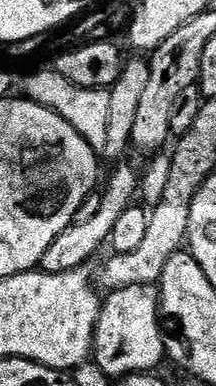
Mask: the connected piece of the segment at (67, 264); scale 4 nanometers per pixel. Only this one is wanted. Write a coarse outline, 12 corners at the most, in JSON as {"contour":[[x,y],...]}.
{"contour":[[114,165],[101,207],[74,221],[41,258],[44,273],[80,270],[134,203],[139,173]]}

